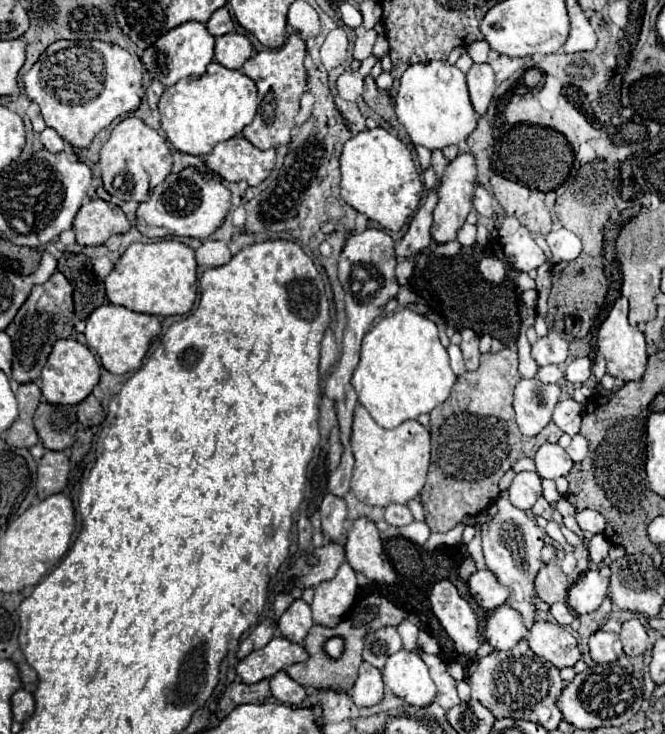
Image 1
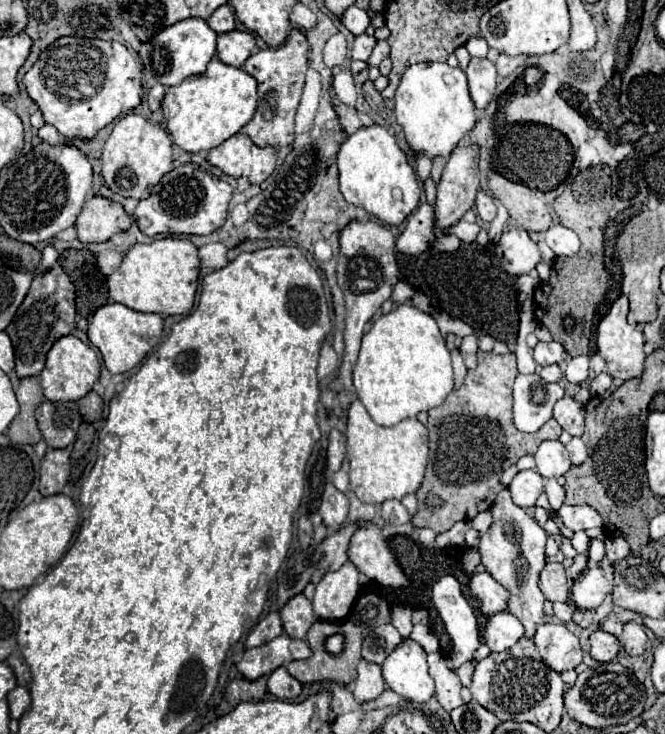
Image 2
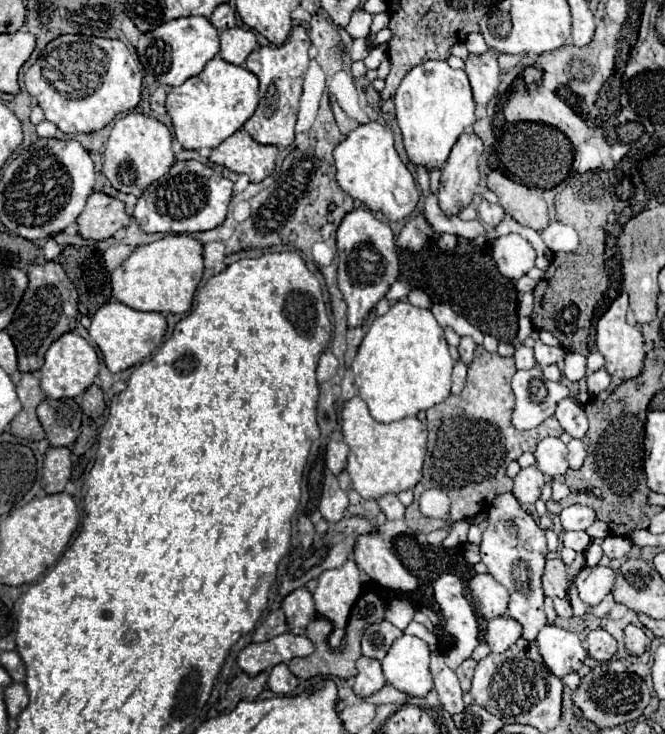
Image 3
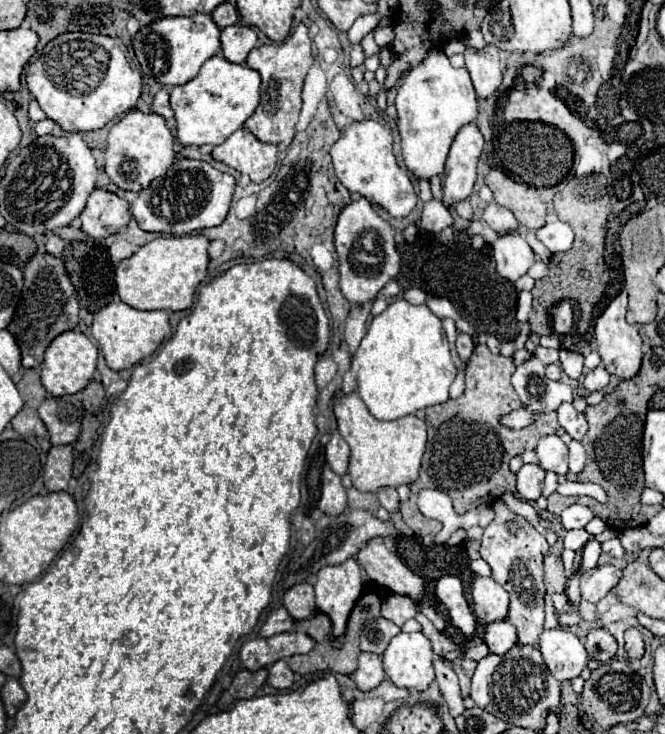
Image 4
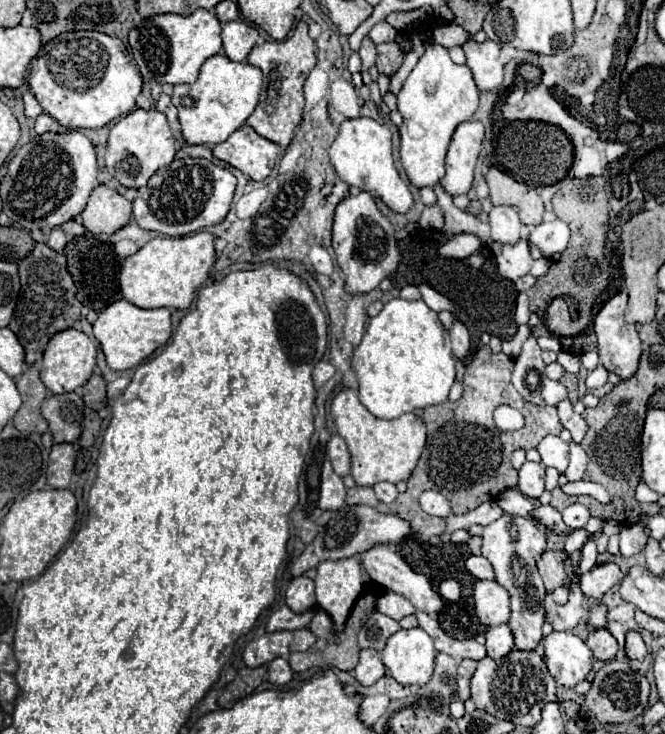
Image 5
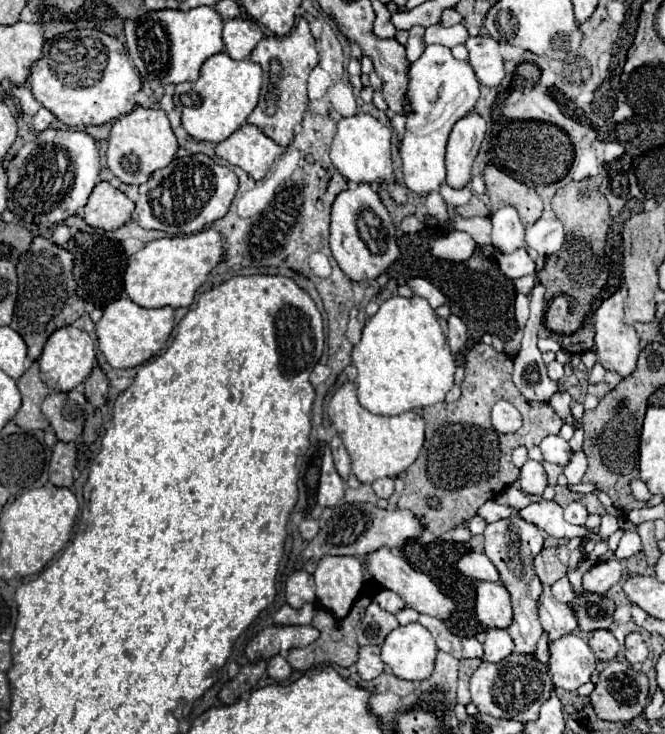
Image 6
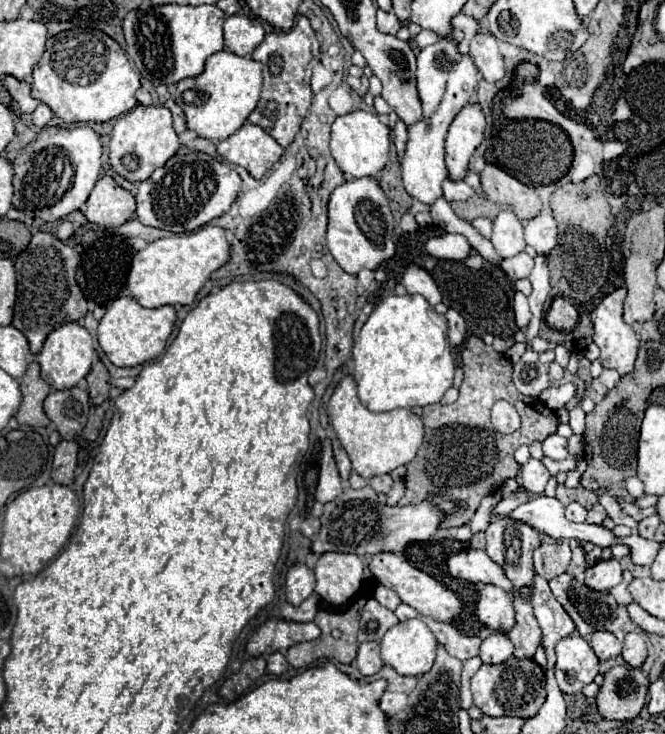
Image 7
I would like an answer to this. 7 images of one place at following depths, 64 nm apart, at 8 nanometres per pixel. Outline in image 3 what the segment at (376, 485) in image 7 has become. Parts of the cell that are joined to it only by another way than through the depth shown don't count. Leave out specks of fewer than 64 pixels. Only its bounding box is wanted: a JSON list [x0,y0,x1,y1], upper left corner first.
[378,494,406,520]

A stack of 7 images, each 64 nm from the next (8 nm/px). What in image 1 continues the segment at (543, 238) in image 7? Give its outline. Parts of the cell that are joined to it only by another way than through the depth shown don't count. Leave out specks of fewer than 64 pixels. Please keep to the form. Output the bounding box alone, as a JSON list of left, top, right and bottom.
[546,226,582,264]

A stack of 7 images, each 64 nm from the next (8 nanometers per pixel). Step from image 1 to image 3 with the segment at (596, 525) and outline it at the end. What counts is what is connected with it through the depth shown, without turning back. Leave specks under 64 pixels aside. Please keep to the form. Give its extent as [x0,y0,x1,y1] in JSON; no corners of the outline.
[560,504,596,530]

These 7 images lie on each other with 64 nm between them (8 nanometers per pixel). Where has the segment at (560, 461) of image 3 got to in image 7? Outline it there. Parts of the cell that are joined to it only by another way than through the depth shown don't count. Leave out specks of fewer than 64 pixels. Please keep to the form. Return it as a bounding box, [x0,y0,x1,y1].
[542,434,568,460]

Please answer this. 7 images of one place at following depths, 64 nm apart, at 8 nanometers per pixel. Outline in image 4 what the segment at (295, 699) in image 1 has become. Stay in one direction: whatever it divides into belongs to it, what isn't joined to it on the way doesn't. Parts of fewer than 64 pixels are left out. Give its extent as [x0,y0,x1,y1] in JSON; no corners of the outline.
[268,660,294,690]

